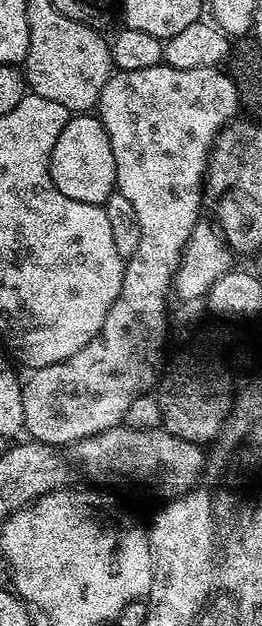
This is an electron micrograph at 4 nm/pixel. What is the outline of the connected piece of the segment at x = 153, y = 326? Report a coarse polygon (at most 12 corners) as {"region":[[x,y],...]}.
{"region":[[221,67],[114,70],[99,118],[139,249],[101,332],[22,386],[61,449],[122,426],[162,374],[173,278]]}

